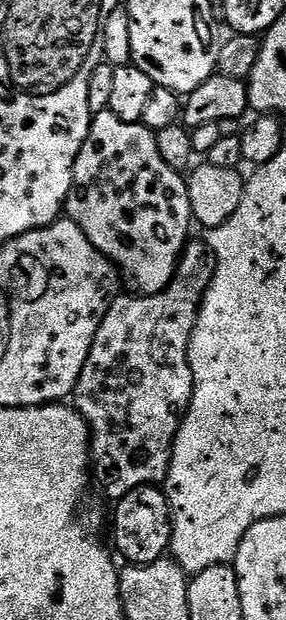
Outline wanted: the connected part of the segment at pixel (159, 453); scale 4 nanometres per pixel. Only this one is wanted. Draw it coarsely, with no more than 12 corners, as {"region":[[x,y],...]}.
{"region":[[206,243],[120,295],[73,404],[112,501],[162,485],[193,398]]}

